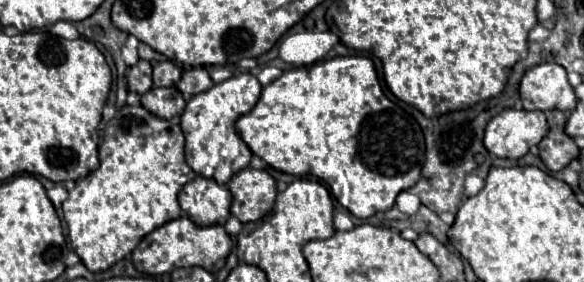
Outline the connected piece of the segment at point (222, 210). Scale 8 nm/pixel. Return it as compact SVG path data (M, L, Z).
M195 177L179 191L179 205L199 227L225 225L231 215L229 189L205 177Z

